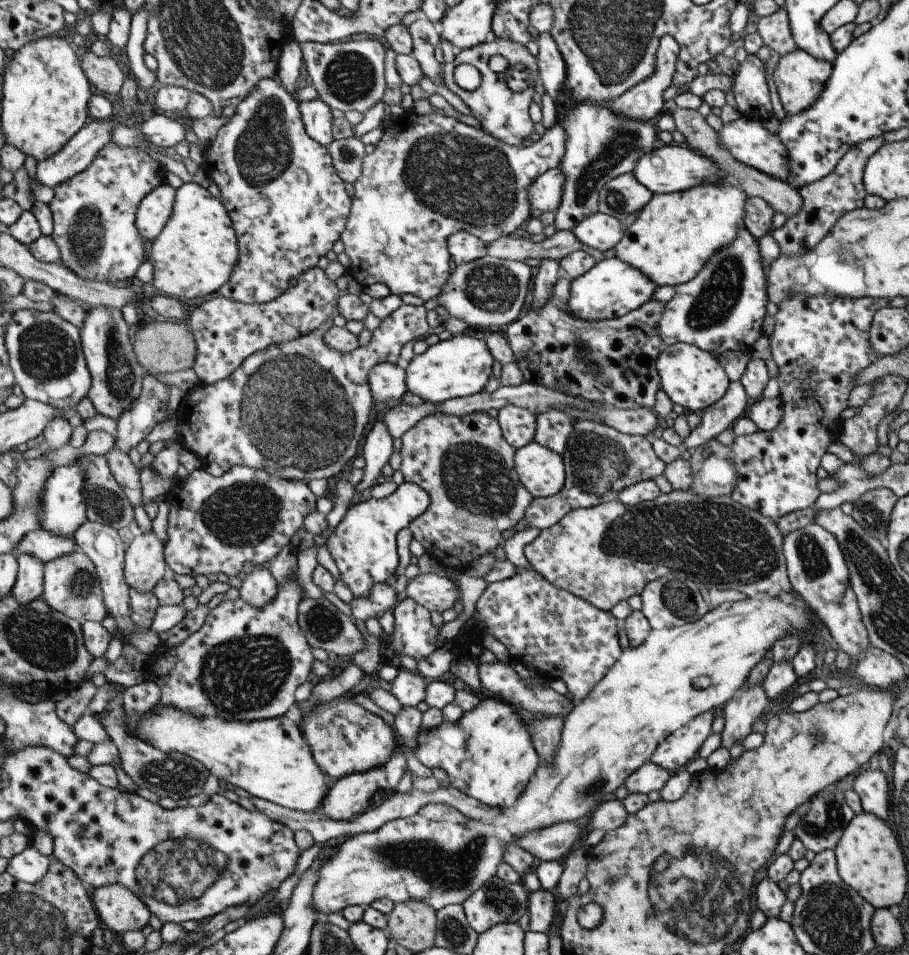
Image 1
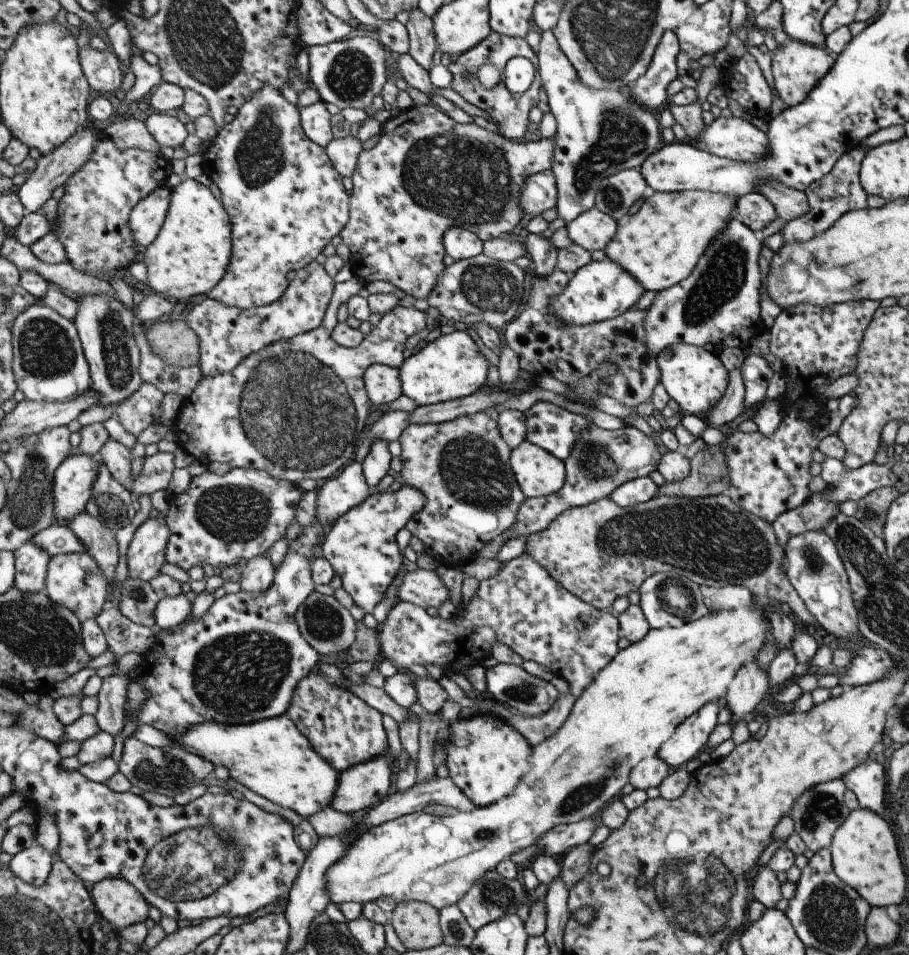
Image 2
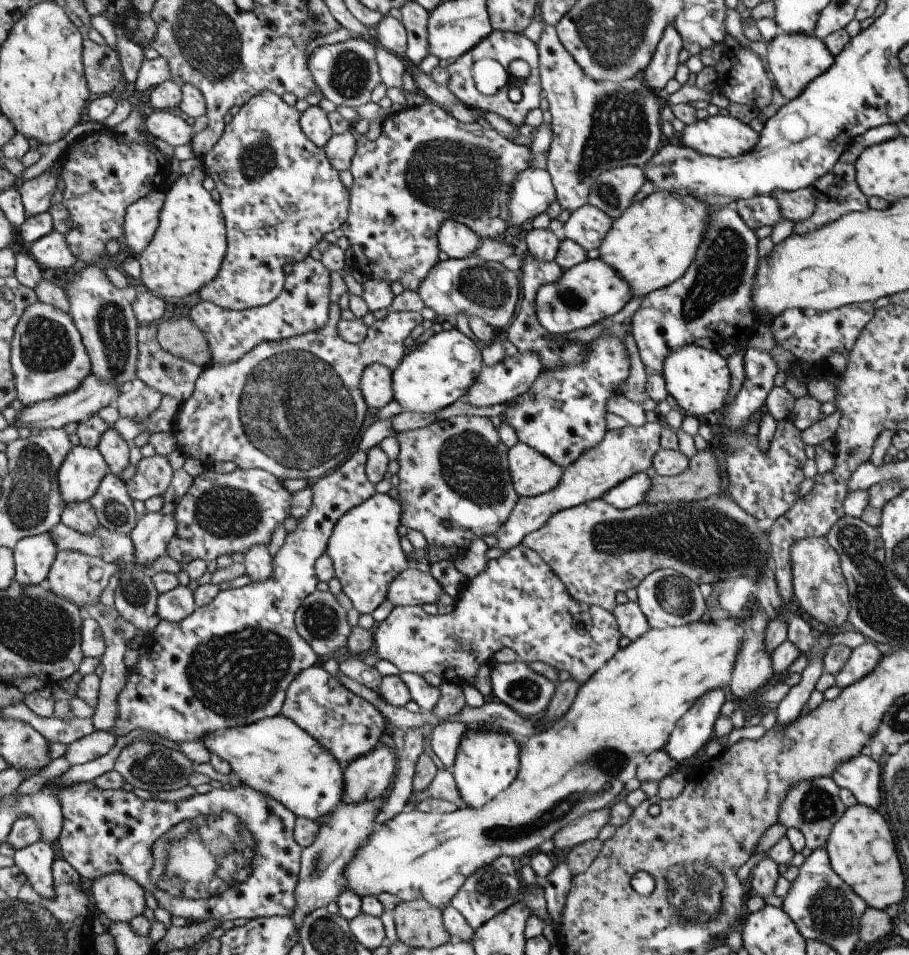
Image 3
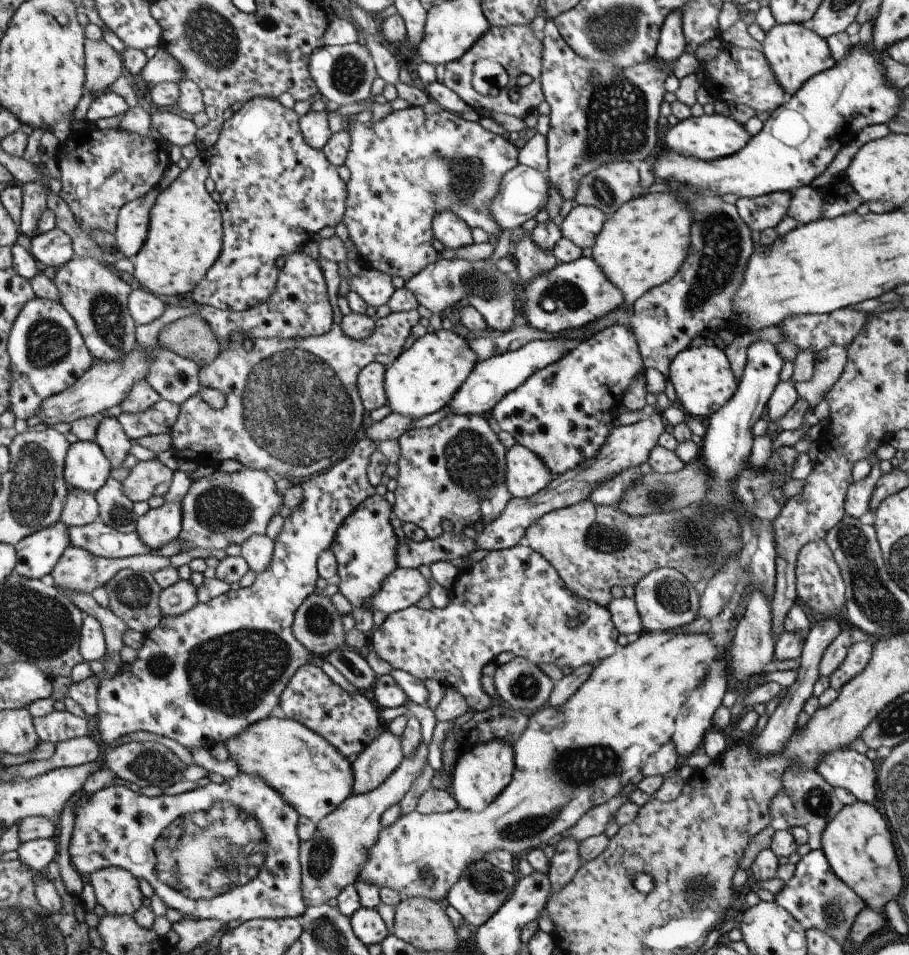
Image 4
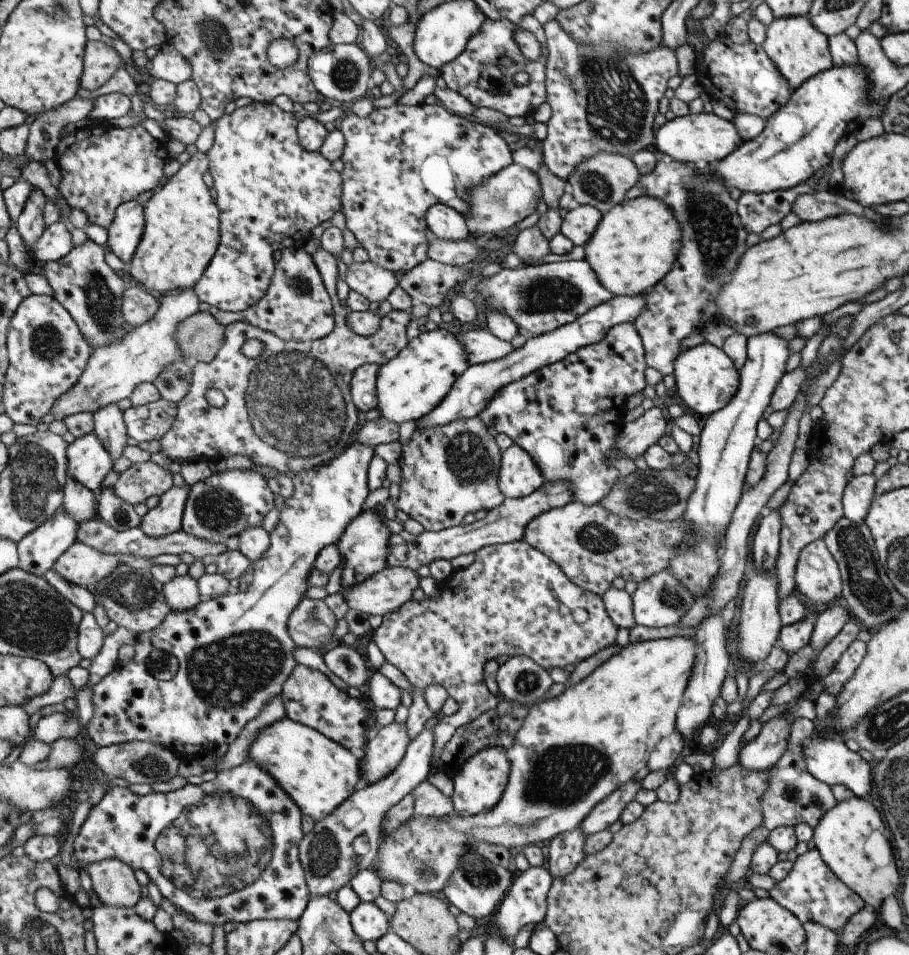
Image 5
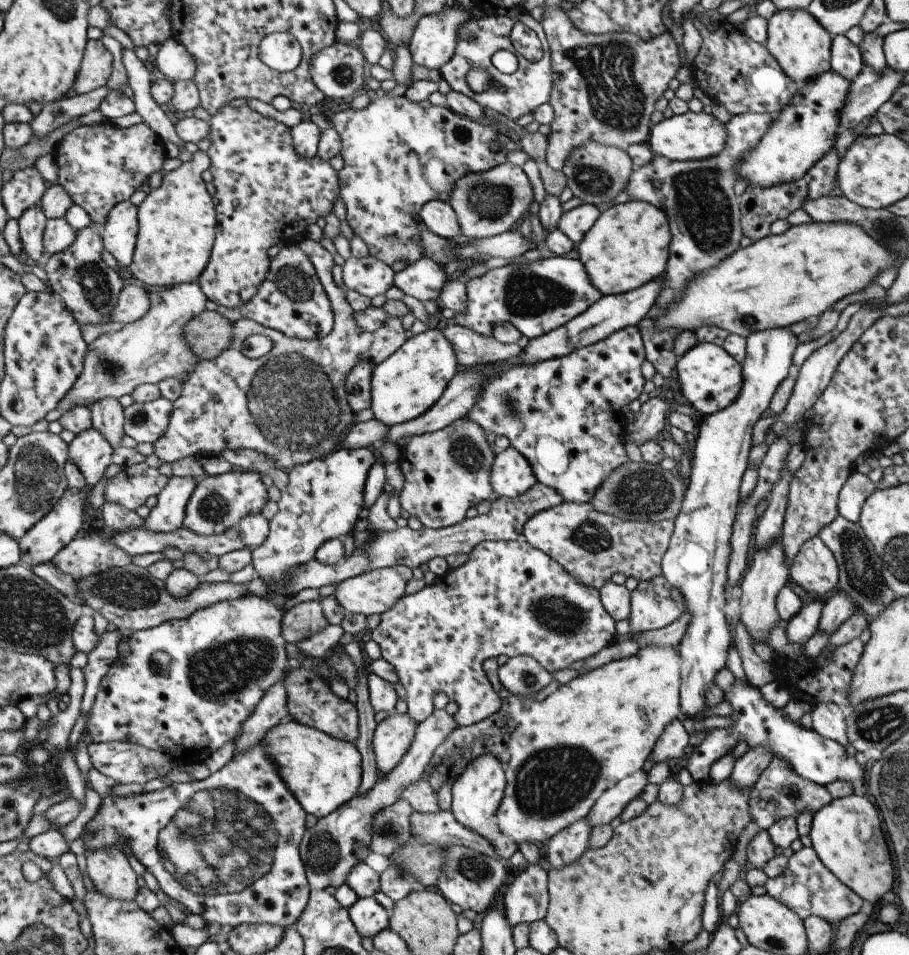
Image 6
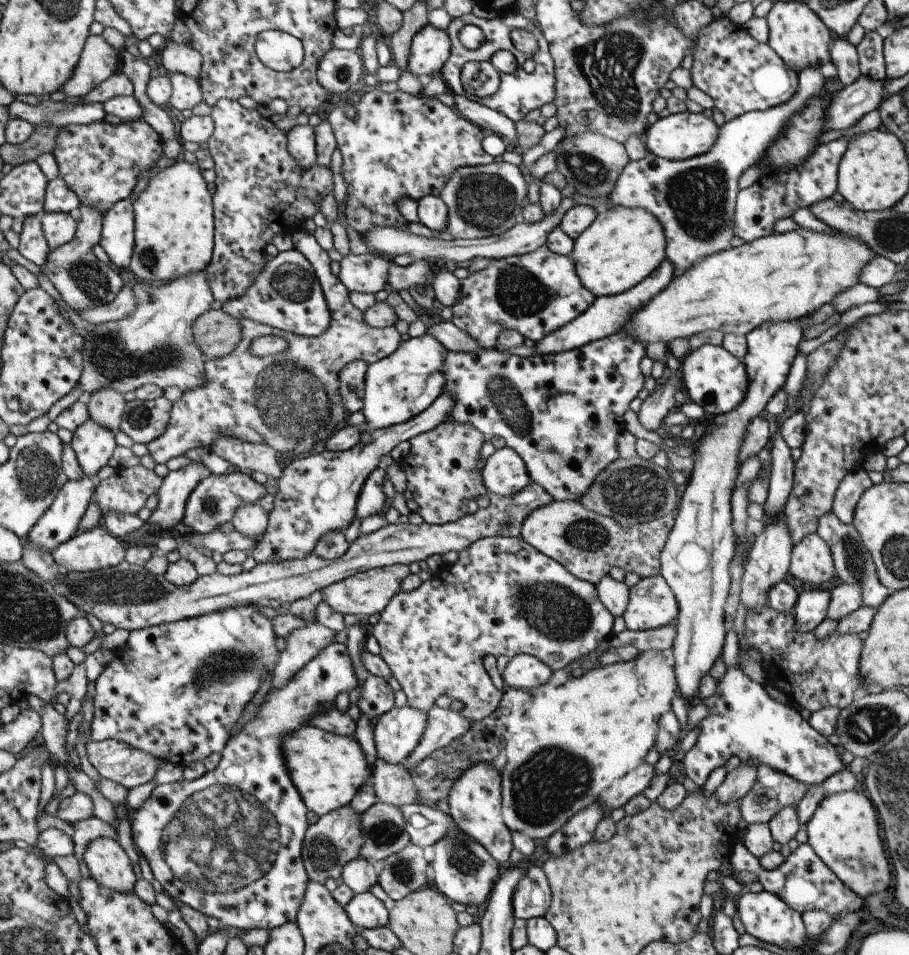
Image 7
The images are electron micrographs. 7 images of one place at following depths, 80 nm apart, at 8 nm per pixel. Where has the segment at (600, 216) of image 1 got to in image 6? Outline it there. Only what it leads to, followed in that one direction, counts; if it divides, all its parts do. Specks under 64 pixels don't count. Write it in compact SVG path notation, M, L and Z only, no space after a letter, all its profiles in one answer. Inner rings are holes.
M582 203L563 213L558 220L557 228L576 245L583 235L593 226L601 210L589 203Z

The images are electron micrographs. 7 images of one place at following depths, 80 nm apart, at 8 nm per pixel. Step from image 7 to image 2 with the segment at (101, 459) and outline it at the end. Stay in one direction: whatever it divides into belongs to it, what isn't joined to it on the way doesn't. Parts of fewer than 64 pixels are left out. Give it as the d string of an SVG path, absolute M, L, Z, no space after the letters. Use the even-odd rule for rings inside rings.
M79 454L65 459L54 478L55 524L67 527L69 520L86 512L99 471L99 456Z

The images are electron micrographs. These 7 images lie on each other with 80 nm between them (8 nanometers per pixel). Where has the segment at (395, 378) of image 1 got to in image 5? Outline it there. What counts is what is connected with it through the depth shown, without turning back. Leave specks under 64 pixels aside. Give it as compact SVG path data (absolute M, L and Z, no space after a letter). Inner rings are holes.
M365 363L354 374L352 396L359 410L379 408L378 376L382 368L377 363Z

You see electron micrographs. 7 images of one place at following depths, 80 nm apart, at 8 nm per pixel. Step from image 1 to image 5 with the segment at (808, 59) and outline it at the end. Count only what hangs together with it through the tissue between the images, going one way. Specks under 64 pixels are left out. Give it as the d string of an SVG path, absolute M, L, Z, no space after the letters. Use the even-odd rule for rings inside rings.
M807 17L774 18L765 30L764 39L760 45L791 89L795 90L810 76L832 67L828 37L821 34Z

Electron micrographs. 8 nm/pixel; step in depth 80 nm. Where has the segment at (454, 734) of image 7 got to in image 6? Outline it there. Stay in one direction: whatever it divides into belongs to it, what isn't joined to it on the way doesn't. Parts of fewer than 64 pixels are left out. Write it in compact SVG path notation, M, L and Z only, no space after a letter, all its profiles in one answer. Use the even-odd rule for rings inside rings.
M435 708L434 714L418 726L414 743L410 746L402 763L391 774L381 777L369 792L358 793L355 798L342 804L329 816L318 819L314 827L307 829L300 852L307 867L307 876L312 890L323 890L331 886L338 889L347 882L347 877L355 865L369 862L373 858L374 820L385 807L401 800L402 794L412 784L424 778L435 751L457 728L459 727L455 724L453 716L447 712L446 708Z

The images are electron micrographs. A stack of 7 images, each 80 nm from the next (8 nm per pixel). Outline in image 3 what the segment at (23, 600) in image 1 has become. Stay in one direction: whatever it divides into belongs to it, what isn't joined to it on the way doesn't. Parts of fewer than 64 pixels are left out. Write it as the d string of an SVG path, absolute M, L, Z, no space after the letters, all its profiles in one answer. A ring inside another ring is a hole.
M50 532L21 540L14 548L16 580L24 585L48 580L59 551Z

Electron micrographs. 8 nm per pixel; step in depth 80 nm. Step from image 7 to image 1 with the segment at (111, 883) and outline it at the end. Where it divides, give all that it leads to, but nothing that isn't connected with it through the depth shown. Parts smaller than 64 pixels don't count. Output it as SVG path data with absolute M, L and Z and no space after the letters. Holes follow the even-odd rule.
M123 885L99 887L93 894L100 920L119 938L129 931L140 931L151 922L145 902Z

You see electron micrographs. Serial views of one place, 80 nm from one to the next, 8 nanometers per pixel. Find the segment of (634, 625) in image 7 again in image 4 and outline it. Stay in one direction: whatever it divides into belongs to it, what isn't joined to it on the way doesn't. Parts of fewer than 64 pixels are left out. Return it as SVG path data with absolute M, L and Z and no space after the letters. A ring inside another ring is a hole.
M663 567L655 569L634 585L633 602L645 631L670 631L689 624L696 618L699 597L697 592L679 571Z

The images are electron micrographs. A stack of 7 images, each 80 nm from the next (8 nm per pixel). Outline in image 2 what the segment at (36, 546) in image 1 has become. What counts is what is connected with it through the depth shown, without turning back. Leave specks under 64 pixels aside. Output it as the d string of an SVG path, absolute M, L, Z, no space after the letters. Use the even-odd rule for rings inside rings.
M53 524L35 535L30 542L48 552L51 558L57 555L86 552L83 541L72 531L70 526Z

